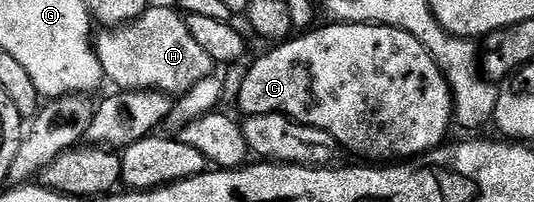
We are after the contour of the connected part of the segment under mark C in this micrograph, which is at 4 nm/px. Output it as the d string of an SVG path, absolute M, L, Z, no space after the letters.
M369 22L329 25L320 25L272 45L268 54L252 61L241 87L238 113L247 118L284 114L295 122L321 128L329 132L344 151L352 150L359 157L356 159L371 164L414 160L444 145L448 141L447 129L453 126L455 102L451 99L447 78L429 48L399 26L377 26Z

